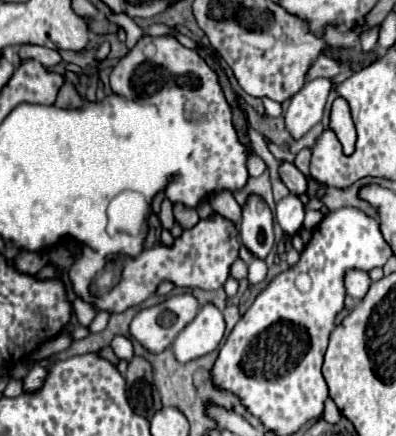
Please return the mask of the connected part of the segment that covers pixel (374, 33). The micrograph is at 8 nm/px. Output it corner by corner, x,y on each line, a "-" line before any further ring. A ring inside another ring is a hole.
376,26
361,36
360,42
364,52
371,52
373,50
375,50
375,52
378,51
379,48
377,40
379,29
379,26

